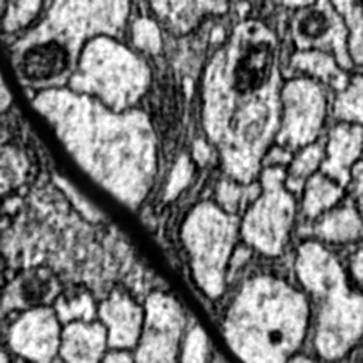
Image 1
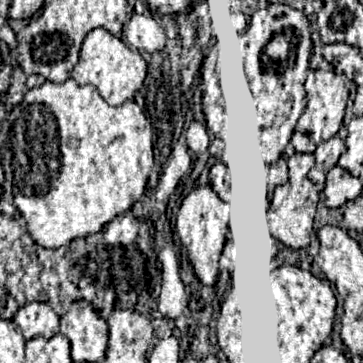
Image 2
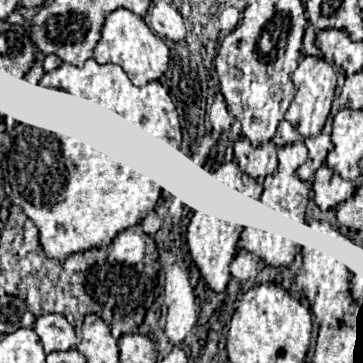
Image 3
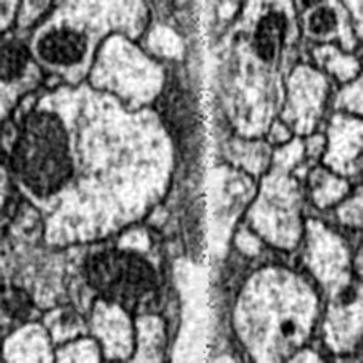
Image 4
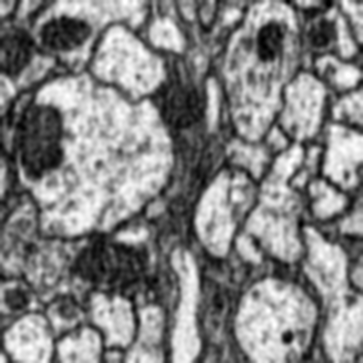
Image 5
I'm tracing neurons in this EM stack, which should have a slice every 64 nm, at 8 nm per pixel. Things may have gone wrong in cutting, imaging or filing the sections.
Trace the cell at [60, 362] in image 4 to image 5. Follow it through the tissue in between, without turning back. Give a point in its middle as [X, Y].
[79, 353]

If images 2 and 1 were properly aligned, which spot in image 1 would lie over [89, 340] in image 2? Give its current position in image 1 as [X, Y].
[126, 324]

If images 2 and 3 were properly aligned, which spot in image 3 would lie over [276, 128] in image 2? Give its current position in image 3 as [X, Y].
[266, 119]

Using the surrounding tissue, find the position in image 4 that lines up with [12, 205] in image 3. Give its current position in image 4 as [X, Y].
[18, 199]

